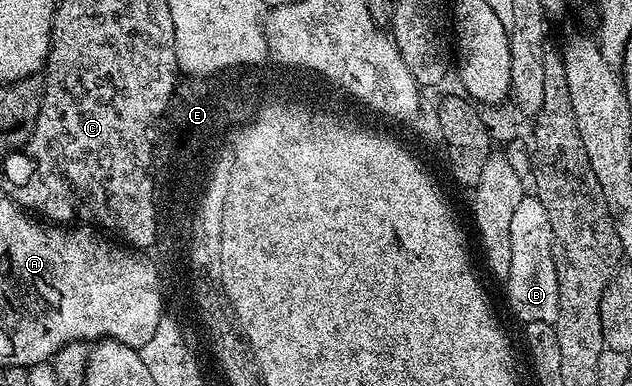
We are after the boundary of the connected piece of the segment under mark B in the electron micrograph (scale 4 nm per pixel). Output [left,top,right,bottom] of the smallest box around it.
[504,196,559,323]

